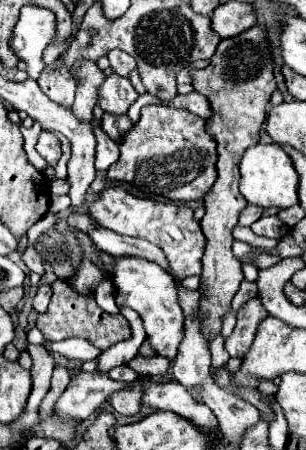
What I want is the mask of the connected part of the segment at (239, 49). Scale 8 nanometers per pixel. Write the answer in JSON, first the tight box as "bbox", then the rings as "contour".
{"bbox":[190,26,276,344],"contour":[[[254,26],[230,40],[222,40],[216,48],[214,58],[210,60],[210,66],[204,70],[194,70],[190,72],[190,76],[192,88],[204,94],[210,102],[212,116],[206,120],[206,132],[218,144],[218,178],[208,196],[204,198],[206,214],[200,220],[208,244],[202,258],[204,268],[200,274],[200,304],[196,312],[200,332],[210,344],[216,336],[220,336],[222,318],[224,314],[228,314],[230,302],[238,292],[240,282],[244,280],[242,264],[232,254],[232,228],[236,226],[240,212],[248,206],[246,200],[242,200],[242,194],[238,192],[238,164],[242,152],[258,142],[258,130],[264,122],[268,100],[276,90],[276,82],[272,76],[272,56],[262,28]]]}

